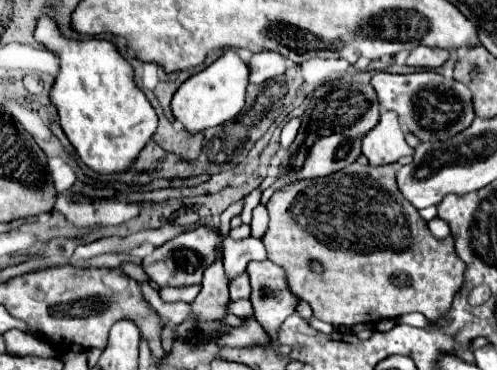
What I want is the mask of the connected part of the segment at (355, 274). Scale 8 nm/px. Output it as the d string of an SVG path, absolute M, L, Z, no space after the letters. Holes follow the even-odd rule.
M357 164L317 180L301 180L281 188L267 202L269 230L263 236L269 260L279 264L287 274L289 290L307 300L313 314L333 326L374 325L387 316L397 319L407 312L421 312L427 320L435 322L451 310L453 296L463 284L463 262L457 258L453 238L435 240L427 222L419 216L415 206L399 194L395 186L397 164L371 166ZM309 260L319 260L325 266L323 274L313 274Z

